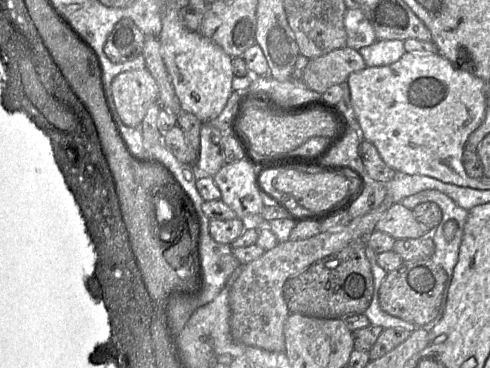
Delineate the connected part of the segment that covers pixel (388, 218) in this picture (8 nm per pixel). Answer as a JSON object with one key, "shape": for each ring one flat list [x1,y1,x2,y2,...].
{"shape":[[400,203,391,205,377,222,375,230,386,233,395,240,421,238,430,235,430,231,416,220,413,210]]}

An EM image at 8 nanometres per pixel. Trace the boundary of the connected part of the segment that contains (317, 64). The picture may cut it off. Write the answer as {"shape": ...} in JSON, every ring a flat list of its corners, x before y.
{"shape":[[345,46,309,59,303,71,302,81,308,88,322,95,331,86,347,81,351,73,366,67,359,52]]}

